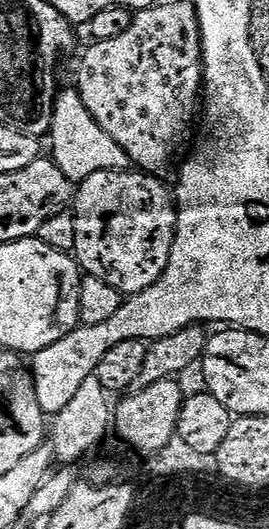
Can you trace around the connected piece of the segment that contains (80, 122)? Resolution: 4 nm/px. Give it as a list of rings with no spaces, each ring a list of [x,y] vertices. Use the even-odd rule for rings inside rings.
[[[75,89],[62,90],[57,96],[55,113],[53,114],[53,128],[49,130],[48,142],[53,142],[51,158],[59,165],[59,169],[69,178],[70,184],[80,185],[84,179],[91,177],[91,173],[99,173],[105,165],[117,165],[122,162],[121,146],[115,142],[106,142],[105,152],[101,155],[101,139],[103,132],[96,118],[85,107],[81,94]]]

